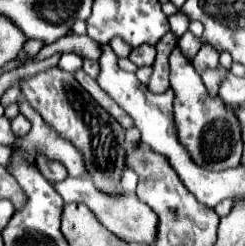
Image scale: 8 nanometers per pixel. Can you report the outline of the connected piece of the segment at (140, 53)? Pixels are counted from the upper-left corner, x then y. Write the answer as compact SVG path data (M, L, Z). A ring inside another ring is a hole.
M143 44L138 48L133 48L131 54L129 54L129 60L133 60L139 68L141 68L141 66L151 66L155 57L155 48L148 44Z

